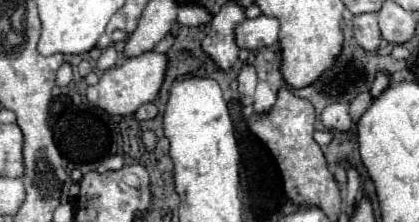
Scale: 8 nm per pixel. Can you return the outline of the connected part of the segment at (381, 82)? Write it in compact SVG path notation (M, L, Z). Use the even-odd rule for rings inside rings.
M385 70L377 72L375 82L373 82L373 86L371 86L371 96L373 96L373 98L379 96L379 94L389 86L389 80L391 80L391 74L389 74L389 72L385 72Z

